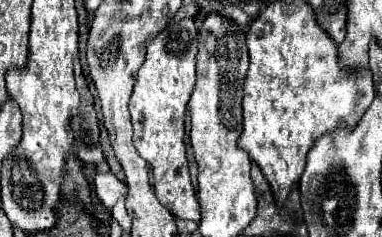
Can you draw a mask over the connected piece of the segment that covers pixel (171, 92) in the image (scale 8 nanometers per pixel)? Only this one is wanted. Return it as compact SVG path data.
M194 19L172 21L148 45L146 61L138 71L134 93L130 97L130 115L134 125L134 147L150 165L154 189L160 203L176 217L200 221L200 203L190 183L188 159L184 149L184 113L196 83L198 29Z

